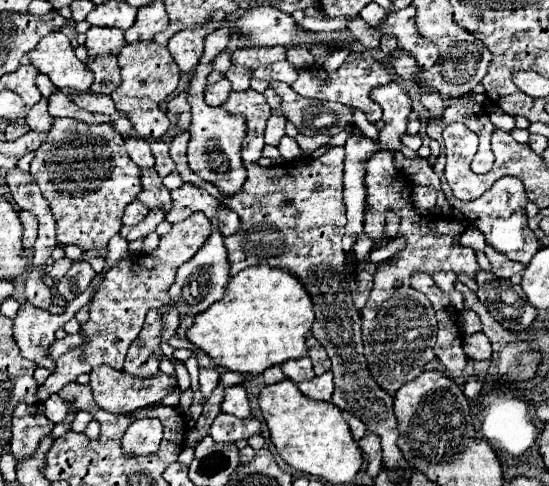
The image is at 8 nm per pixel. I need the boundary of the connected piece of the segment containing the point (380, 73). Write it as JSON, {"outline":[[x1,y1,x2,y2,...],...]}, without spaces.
{"outline":[[364,54,364,56,348,56,346,62,338,68,338,72,330,74,330,82,328,84,322,84,318,82,310,70,300,70,300,76,298,80,292,84,292,88,300,94,300,96,308,96,308,98,318,98,318,100,332,100,332,102,342,102,346,106,354,106,358,110,362,110,368,120,380,120,382,118,382,108,370,100,368,92,374,88,374,86,382,86,382,84,388,84,392,82,392,74,384,68,384,62,378,62,374,60,372,56]]}

